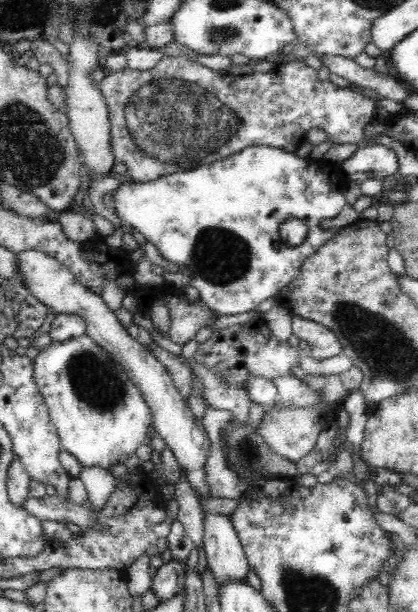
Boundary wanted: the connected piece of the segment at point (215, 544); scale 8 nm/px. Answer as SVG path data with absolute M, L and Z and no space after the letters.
M226 515L204 519L203 547L209 569L219 588L224 582L246 582L251 567L240 546L232 522Z

